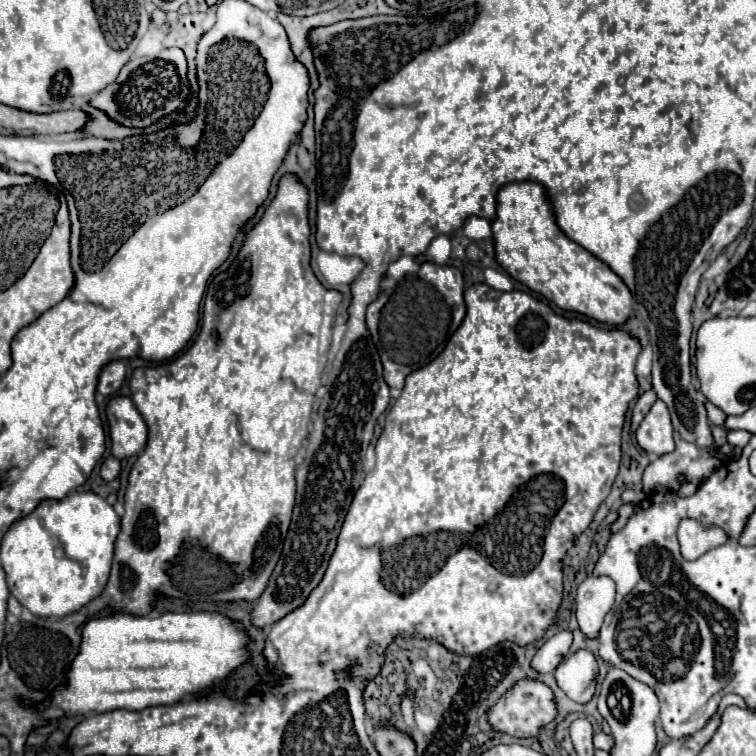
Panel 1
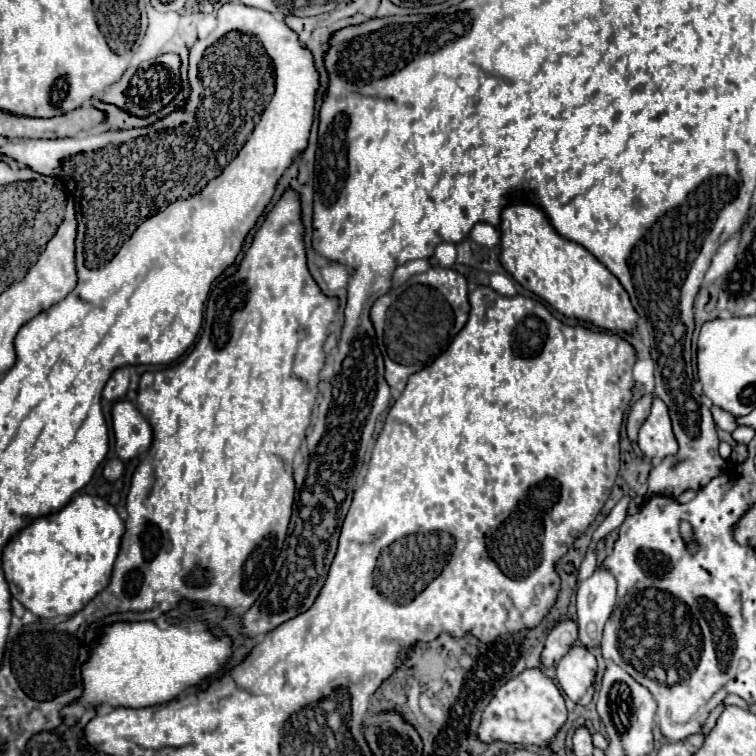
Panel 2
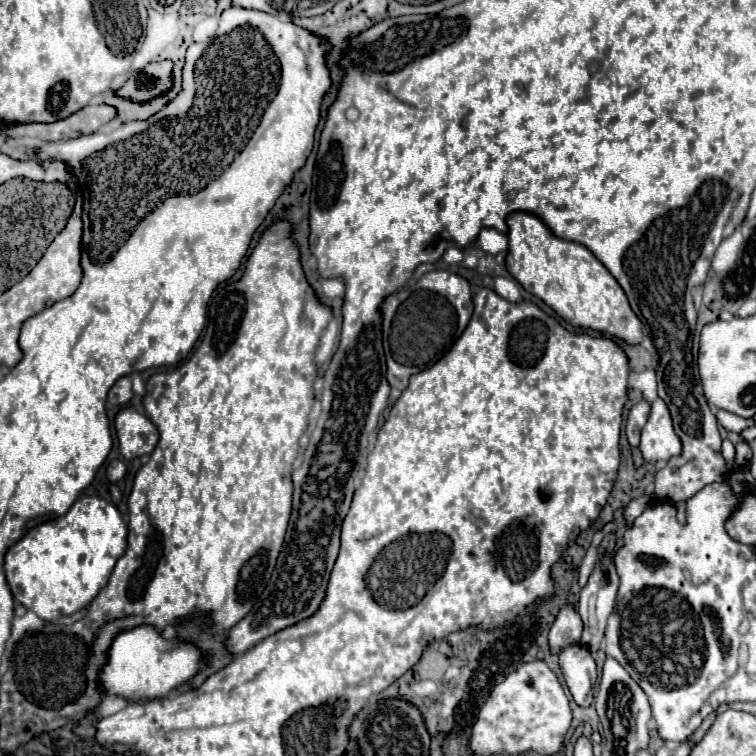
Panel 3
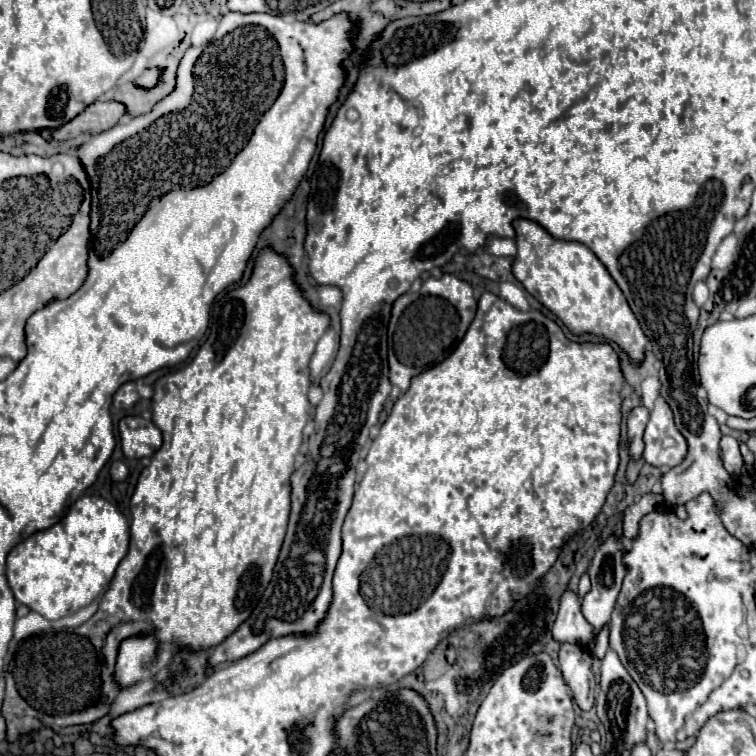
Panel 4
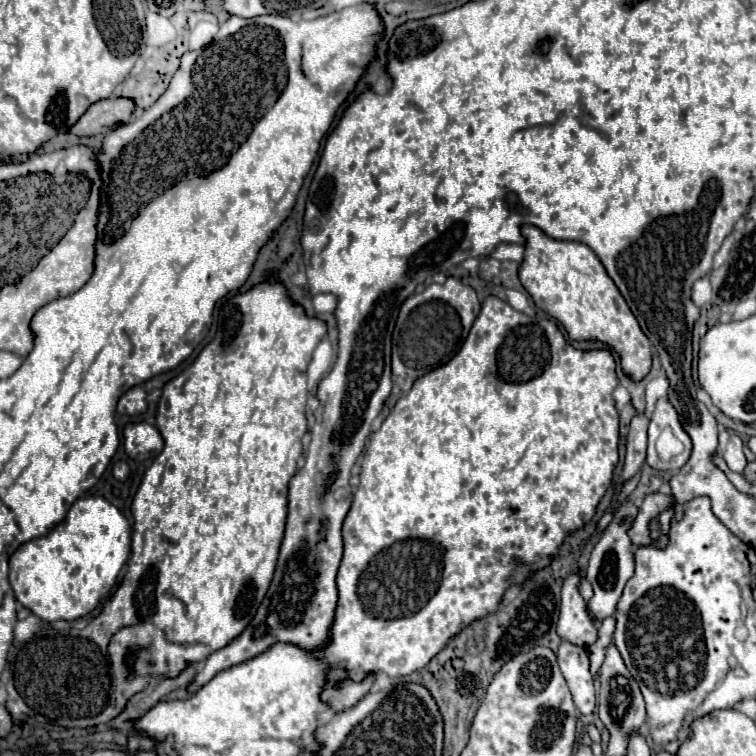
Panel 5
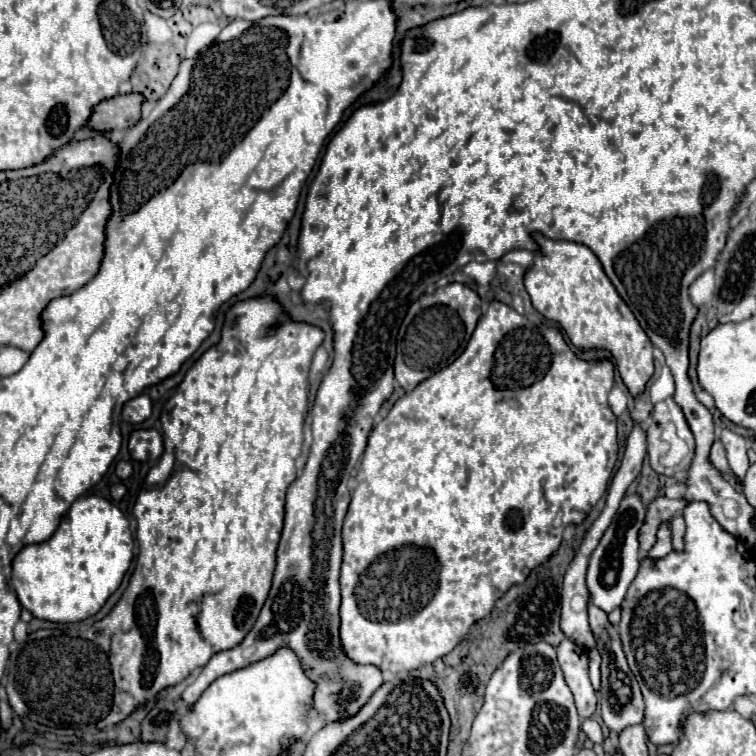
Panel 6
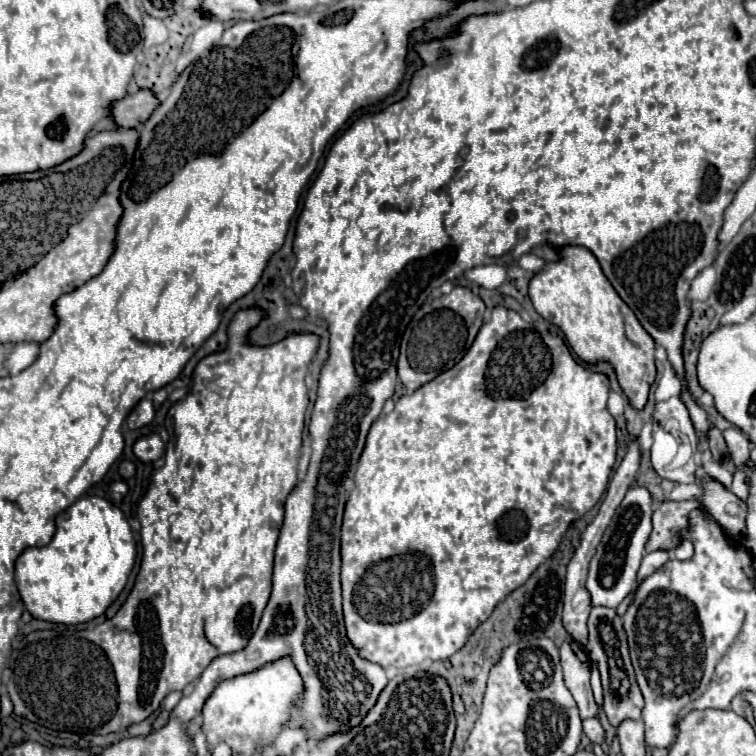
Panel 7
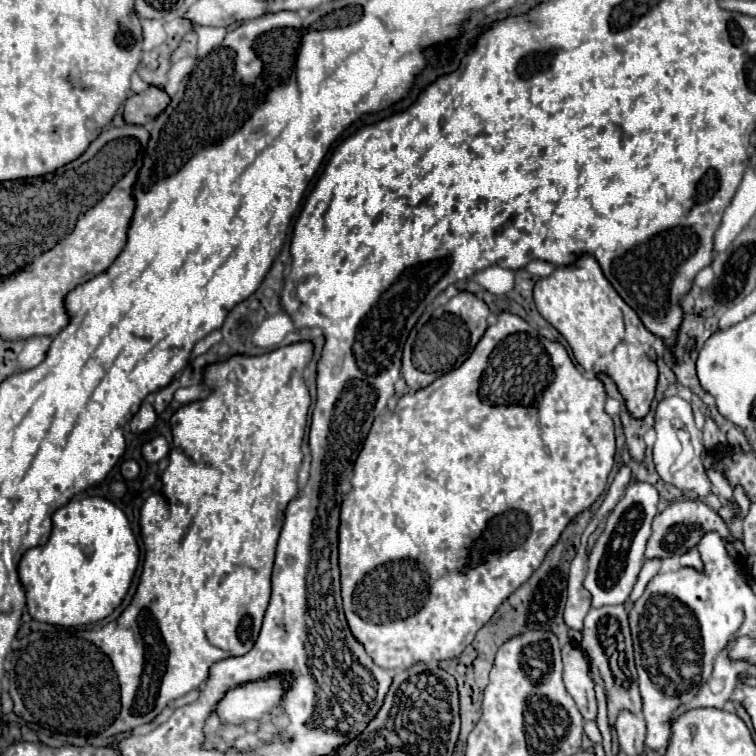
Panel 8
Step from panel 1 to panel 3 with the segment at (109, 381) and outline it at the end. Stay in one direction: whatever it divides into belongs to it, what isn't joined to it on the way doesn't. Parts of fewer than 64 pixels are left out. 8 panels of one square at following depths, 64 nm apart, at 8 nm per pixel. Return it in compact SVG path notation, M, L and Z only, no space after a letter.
M122 376L108 390L108 402L112 406L126 406L130 402L130 398L132 398L132 382L130 382L130 376Z

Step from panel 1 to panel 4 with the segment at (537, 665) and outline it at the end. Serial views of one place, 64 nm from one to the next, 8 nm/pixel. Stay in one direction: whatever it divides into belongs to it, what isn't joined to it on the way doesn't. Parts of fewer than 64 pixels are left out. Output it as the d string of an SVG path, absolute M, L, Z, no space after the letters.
M566 590L562 596L558 618L552 628L552 638L560 644L588 644L592 640L592 626L582 616L580 598L570 590Z

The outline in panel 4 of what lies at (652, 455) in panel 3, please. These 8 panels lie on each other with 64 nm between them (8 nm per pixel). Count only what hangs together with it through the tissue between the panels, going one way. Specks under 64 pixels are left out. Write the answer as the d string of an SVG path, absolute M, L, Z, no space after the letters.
M656 398L654 410L650 412L648 426L644 430L644 454L642 458L652 466L676 466L686 456L686 440L676 430L672 410L662 400Z

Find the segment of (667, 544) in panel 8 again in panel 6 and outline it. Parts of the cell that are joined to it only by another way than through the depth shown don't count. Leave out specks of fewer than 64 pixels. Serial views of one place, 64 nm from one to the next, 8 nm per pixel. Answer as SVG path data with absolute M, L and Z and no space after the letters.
M658 496L646 506L648 512L646 512L644 524L640 528L640 550L642 552L648 552L654 546L658 526L664 520L672 520L676 510L682 510L686 504L688 504L686 500L672 500L672 498L666 498L666 496Z

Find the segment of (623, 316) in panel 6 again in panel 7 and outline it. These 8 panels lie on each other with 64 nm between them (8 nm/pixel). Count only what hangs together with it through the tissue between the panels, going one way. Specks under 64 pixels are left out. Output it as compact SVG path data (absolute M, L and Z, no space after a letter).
M584 246L560 248L558 260L546 262L546 266L532 276L528 294L536 312L564 332L568 344L580 360L606 360L614 366L618 382L630 398L630 404L642 410L648 400L650 384L656 376L654 340L642 328L628 304L616 294L596 256Z

